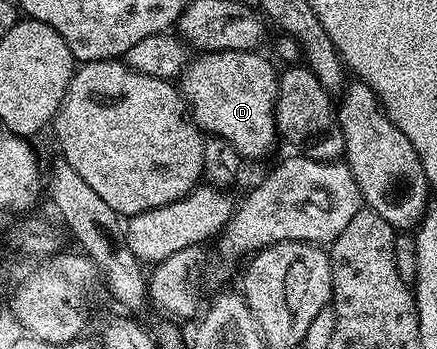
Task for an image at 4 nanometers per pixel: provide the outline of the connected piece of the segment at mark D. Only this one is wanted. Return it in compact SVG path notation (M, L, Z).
M211 51L209 53L199 54L194 58L191 58L189 62L187 62L186 69L180 76L180 90L182 92L182 98L185 99L187 104L192 108L192 118L195 124L197 124L207 136L228 141L236 148L236 150L238 150L238 152L240 152L243 160L250 161L250 159L264 158L265 155L273 149L274 142L277 144L280 139L278 127L274 124L274 106L278 100L279 76L279 72L277 70L274 71L275 64L273 62L270 64L269 61L262 56L262 53L259 53L258 51Z

